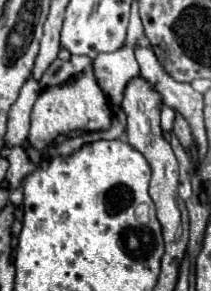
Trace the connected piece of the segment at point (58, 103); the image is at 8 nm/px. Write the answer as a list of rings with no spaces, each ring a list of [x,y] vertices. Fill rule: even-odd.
[[[88,68],[80,76],[70,78],[68,82],[64,82],[56,88],[48,88],[38,96],[34,110],[32,110],[32,128],[30,128],[28,142],[32,148],[46,152],[46,150],[58,146],[56,144],[58,136],[66,136],[76,130],[104,132],[110,128],[110,122],[112,122],[112,112],[110,112],[108,100],[96,82],[96,76]]]

